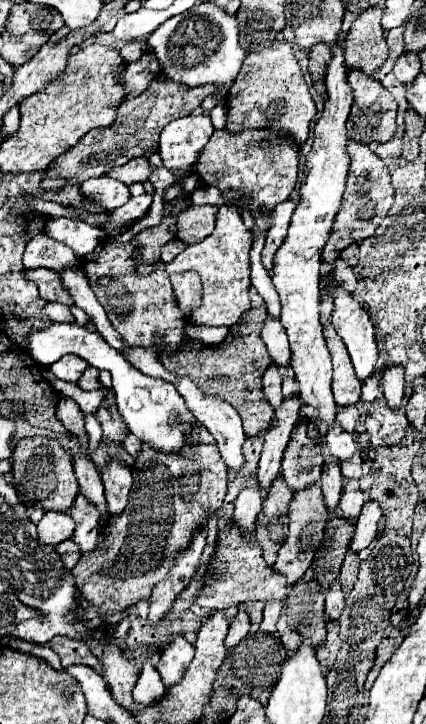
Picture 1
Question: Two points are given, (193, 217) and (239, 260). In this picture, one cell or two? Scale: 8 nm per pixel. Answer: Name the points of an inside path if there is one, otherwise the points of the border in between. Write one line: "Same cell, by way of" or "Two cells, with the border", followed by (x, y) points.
Two cells, with the border (187, 245), (194, 245), (200, 243), (201, 241), (203, 241), (203, 239), (206, 239), (209, 235), (211, 235), (216, 225), (218, 207)

